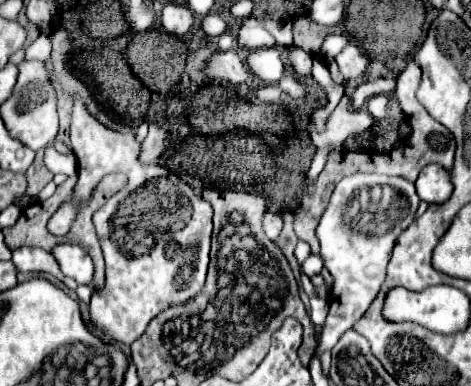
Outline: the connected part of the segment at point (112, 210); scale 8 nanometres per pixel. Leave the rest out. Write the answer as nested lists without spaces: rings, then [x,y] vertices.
[[[82,102],[74,104],[72,110],[72,126],[70,126],[70,142],[72,150],[78,158],[78,184],[73,190],[73,200],[65,202],[55,212],[55,217],[48,221],[48,230],[56,236],[63,236],[71,228],[78,213],[78,204],[86,203],[92,196],[94,174],[122,172],[126,174],[126,186],[108,198],[108,202],[94,212],[92,222],[96,234],[100,238],[102,254],[106,260],[106,284],[100,292],[92,294],[90,302],[90,324],[100,330],[118,346],[130,346],[138,336],[144,334],[148,322],[164,312],[170,306],[190,302],[204,286],[206,270],[208,270],[208,254],[210,254],[210,236],[212,236],[212,206],[198,196],[188,184],[184,184],[178,176],[174,176],[164,166],[144,166],[138,162],[138,148],[134,134],[118,134],[104,128],[96,118],[92,118]]]

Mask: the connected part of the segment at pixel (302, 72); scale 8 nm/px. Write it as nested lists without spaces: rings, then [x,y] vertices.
[[[288,44],[286,50],[288,50],[288,60],[292,64],[292,70],[298,76],[310,76],[312,74],[312,54],[294,44]]]

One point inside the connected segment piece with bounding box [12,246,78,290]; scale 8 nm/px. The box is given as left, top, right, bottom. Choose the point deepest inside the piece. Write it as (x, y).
(25, 259)

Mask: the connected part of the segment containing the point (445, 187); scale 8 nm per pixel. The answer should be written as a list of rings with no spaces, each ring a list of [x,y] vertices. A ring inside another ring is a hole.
[[[428,164],[414,182],[420,200],[428,204],[442,204],[452,194],[452,182],[446,168],[440,164]]]

